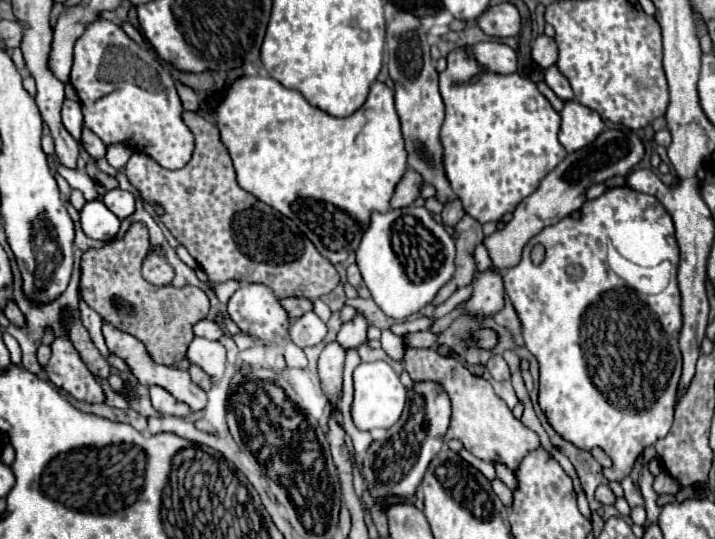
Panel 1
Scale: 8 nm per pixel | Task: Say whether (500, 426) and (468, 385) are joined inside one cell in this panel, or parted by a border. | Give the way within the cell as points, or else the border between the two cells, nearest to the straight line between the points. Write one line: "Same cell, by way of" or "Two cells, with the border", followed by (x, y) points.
Same cell, by way of (493, 422)

